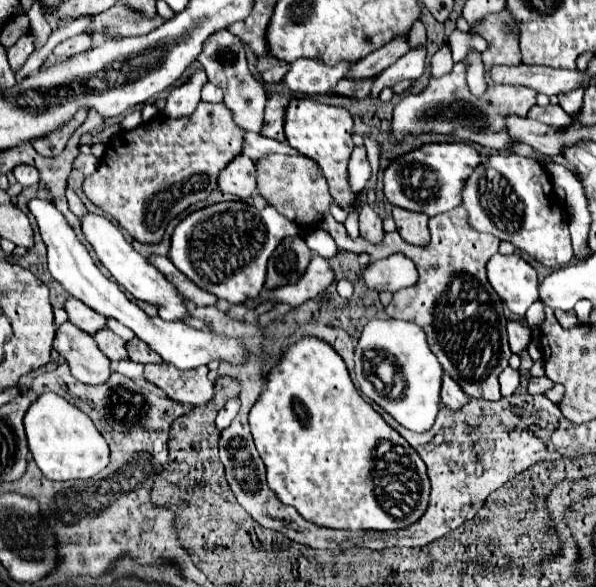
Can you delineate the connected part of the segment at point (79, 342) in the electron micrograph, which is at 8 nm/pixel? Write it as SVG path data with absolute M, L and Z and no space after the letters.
M66 322L56 330L54 348L70 366L72 376L84 384L102 384L108 382L112 368L110 360L100 352L96 340L76 328L74 324Z

